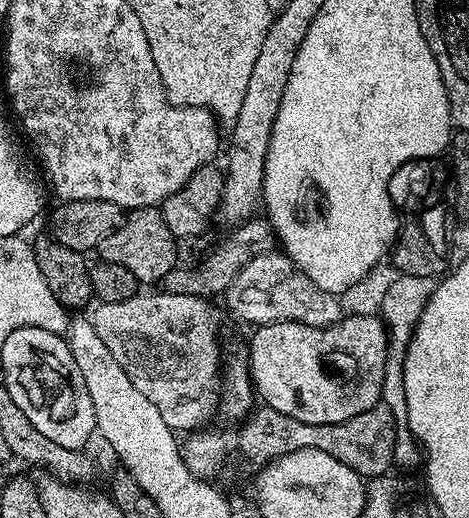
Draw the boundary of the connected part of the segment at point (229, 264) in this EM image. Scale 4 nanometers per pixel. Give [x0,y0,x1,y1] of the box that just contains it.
[161,215,277,299]

